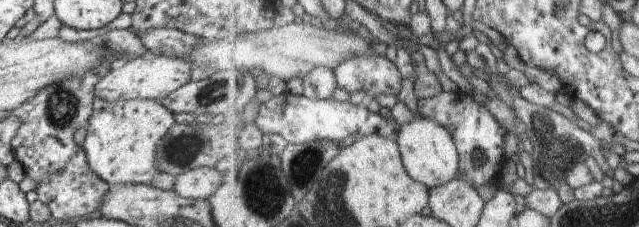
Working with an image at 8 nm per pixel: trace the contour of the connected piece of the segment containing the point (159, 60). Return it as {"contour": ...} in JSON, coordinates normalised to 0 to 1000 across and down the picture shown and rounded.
{"contour":[[[227,238],[183,286],[149,374],[147,414],[161,441],[243,436],[250,445],[307,339],[297,273],[283,247]]]}

